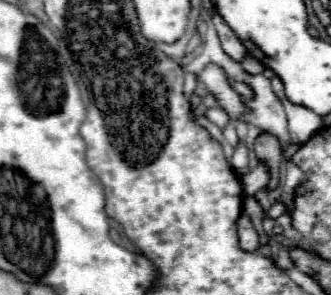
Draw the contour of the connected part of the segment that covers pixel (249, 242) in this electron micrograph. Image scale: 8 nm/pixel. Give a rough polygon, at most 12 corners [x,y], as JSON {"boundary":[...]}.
{"boundary":[[246,214],[238,218],[240,248],[254,252],[260,246],[258,234]]}

